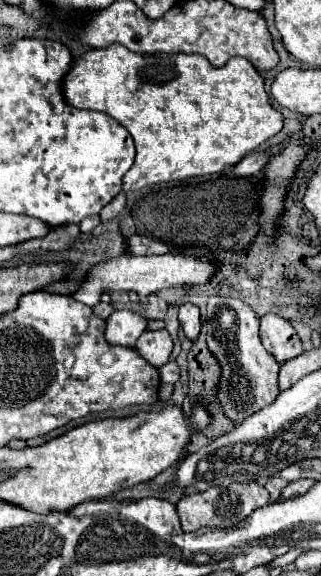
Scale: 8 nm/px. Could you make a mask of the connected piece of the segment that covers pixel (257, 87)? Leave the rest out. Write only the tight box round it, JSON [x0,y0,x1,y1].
[64,44,284,192]

